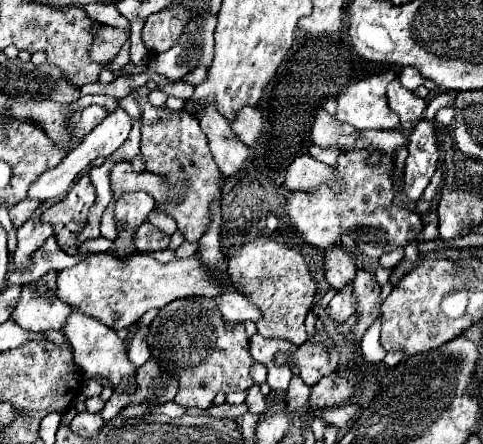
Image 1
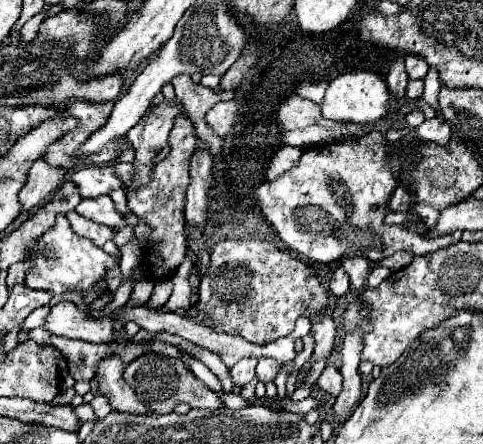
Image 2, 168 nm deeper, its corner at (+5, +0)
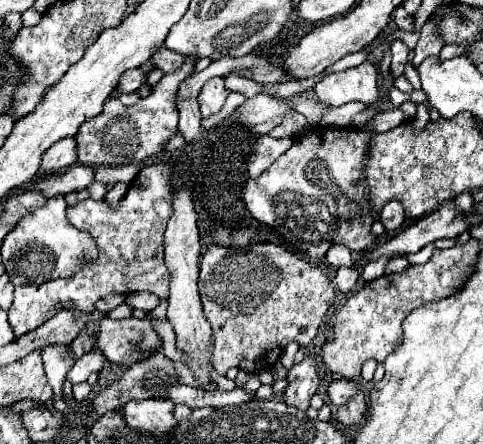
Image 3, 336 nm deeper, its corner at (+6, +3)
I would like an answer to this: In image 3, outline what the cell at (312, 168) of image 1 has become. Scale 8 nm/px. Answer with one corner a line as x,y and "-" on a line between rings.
259,135
257,143
253,143
253,155
249,157
249,175
257,177
261,175
279,155
283,155
291,147
289,137
273,139
269,135

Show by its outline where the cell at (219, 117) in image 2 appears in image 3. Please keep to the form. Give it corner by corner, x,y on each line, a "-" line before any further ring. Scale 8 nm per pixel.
213,77
207,83
205,87
201,89
197,101
199,101
199,107
201,107
201,115
203,117
209,117
213,113
217,113
225,99
229,95
229,91
225,89
225,83
223,83
223,77

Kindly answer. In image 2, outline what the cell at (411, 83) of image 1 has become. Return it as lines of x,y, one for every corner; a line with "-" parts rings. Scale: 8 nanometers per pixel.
406,56
404,64
406,64
406,72
408,72
410,80
420,80
428,72
428,64
420,56

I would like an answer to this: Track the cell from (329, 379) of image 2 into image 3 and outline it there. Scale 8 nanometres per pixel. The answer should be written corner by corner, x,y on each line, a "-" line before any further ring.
347,379
333,381
327,389
327,395
329,395
331,403
337,405
337,407
345,405
355,393
357,393
357,381
347,381

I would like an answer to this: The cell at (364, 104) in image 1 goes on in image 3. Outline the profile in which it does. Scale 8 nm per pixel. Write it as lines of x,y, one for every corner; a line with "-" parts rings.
363,61
351,69
327,73
315,85
315,93
319,101
329,107
339,107
351,101
363,101
371,105
379,95
377,77
377,69
369,61

